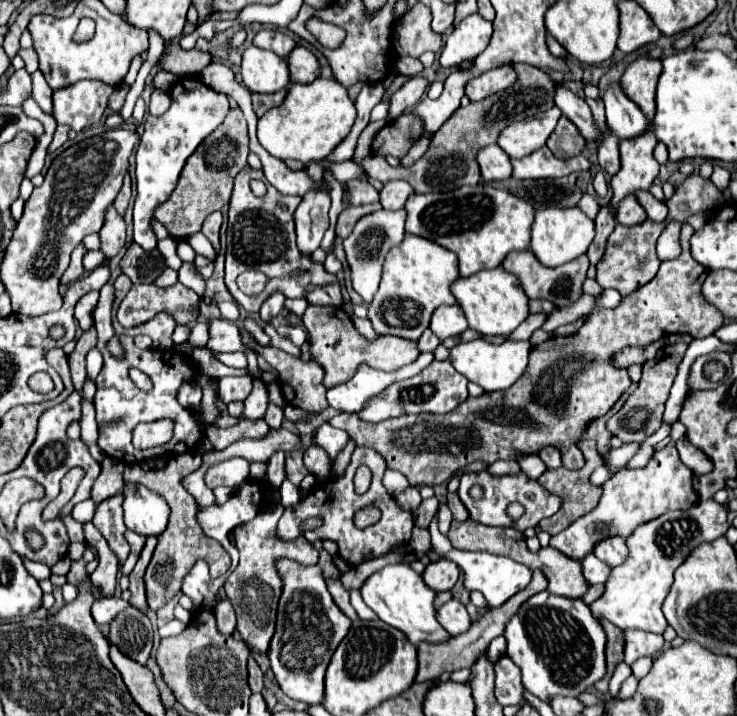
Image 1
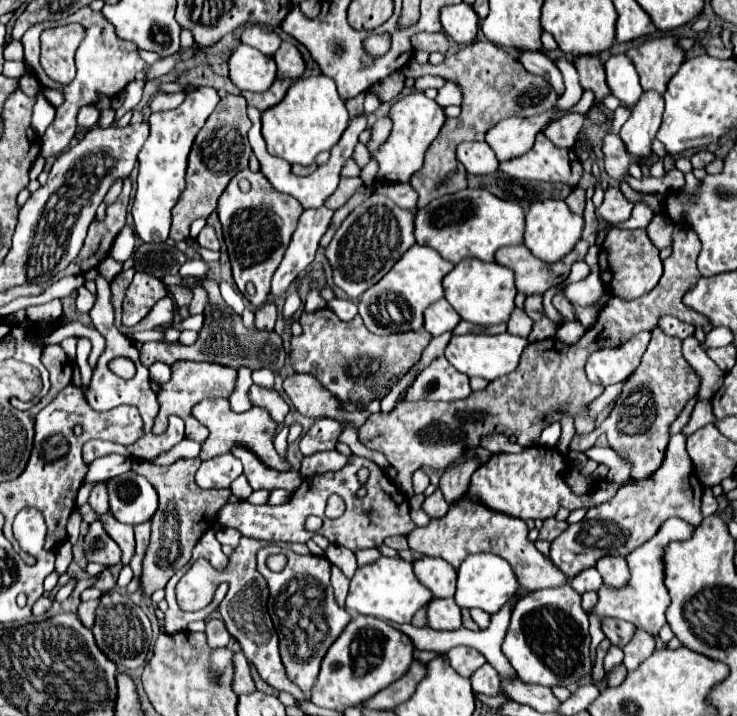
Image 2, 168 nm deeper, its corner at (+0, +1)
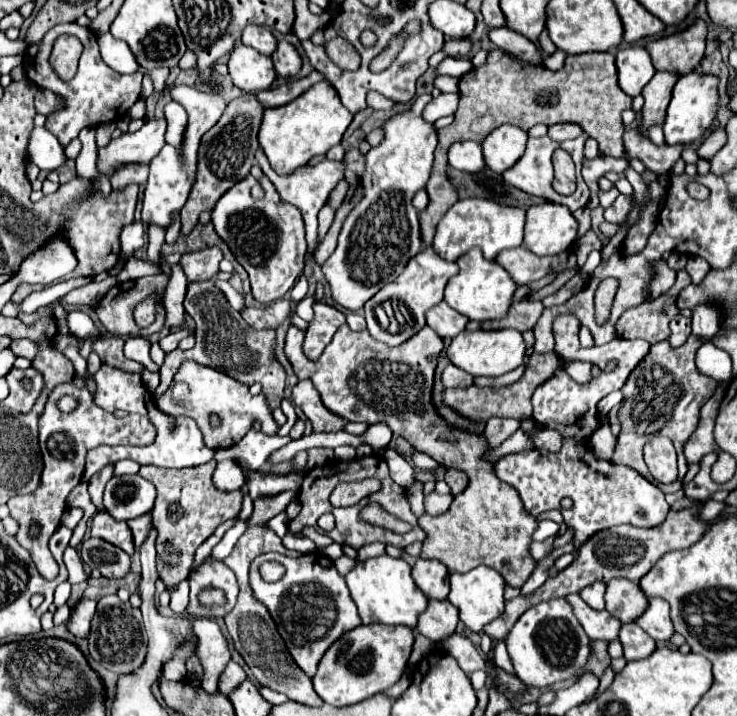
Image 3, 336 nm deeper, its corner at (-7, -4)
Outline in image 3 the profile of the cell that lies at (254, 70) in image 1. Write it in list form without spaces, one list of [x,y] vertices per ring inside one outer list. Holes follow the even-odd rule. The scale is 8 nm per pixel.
[[[238,44],[230,52],[228,72],[232,76],[234,86],[250,94],[268,90],[270,84],[276,80],[276,70],[272,66],[272,60],[244,44]]]

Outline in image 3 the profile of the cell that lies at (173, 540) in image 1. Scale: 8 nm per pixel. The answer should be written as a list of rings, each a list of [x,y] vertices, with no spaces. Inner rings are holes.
[[[216,460],[192,466],[192,468],[158,468],[142,466],[140,476],[156,486],[156,502],[152,510],[152,524],[158,528],[158,576],[166,586],[180,584],[192,566],[196,548],[228,518],[240,512],[242,490],[220,492],[212,482],[212,472],[216,470]]]

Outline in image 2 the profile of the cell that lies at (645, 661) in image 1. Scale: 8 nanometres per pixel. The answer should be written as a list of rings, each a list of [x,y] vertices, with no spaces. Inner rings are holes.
[[[637,629],[635,637],[623,649],[623,653],[625,653],[623,665],[627,667],[627,671],[637,669],[653,651],[655,651],[655,639],[649,633]]]

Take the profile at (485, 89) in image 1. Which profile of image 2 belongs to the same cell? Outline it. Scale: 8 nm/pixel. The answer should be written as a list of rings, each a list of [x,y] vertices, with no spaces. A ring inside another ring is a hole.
[[[445,81],[445,85],[439,89],[439,95],[435,99],[441,107],[449,107],[449,105],[461,105],[463,101],[463,93],[459,89],[459,85],[453,85],[453,81]]]

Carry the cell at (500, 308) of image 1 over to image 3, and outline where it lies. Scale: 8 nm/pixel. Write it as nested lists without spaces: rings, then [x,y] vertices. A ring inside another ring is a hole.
[[[468,250],[466,254],[462,254],[462,258],[456,260],[456,264],[460,266],[460,272],[446,284],[444,290],[444,300],[448,302],[448,306],[468,316],[470,320],[484,322],[484,320],[504,318],[508,314],[508,308],[512,304],[512,294],[516,290],[516,284],[512,282],[508,272],[496,262],[486,260],[480,250]]]

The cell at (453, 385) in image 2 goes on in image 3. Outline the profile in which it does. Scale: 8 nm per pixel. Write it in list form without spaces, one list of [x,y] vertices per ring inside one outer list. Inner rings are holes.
[[[448,364],[442,374],[442,382],[446,388],[466,388],[474,382],[474,376],[466,374],[464,370],[458,370],[454,364]]]

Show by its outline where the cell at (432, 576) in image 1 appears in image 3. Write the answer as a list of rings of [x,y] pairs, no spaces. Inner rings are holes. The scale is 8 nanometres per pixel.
[[[418,560],[412,568],[412,578],[416,586],[426,594],[426,598],[446,600],[450,590],[450,574],[446,566],[438,560]]]

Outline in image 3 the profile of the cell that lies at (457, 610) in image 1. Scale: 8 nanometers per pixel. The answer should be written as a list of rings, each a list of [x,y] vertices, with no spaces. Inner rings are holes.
[[[428,600],[426,610],[418,618],[416,632],[424,634],[432,642],[440,642],[446,636],[454,634],[458,624],[458,608],[454,608],[448,600]]]

